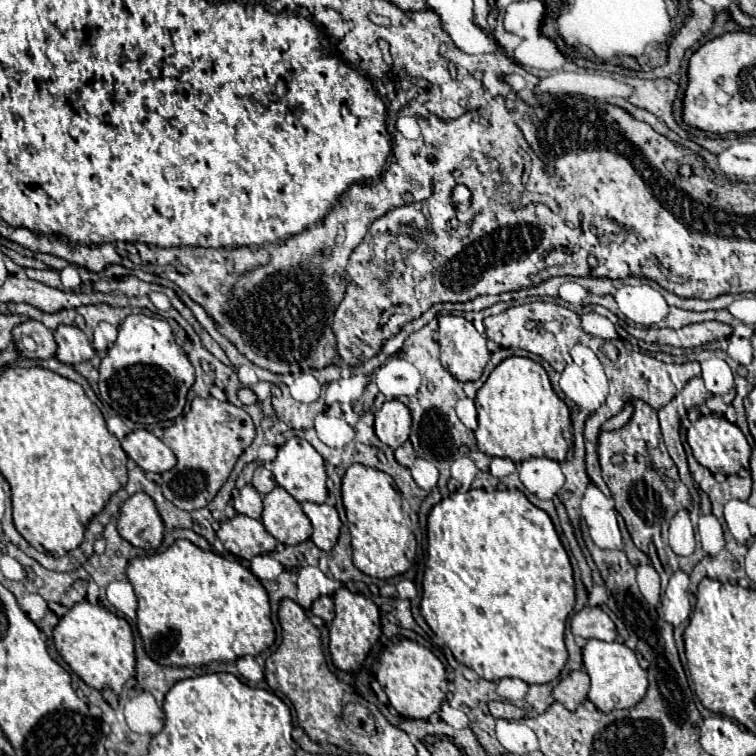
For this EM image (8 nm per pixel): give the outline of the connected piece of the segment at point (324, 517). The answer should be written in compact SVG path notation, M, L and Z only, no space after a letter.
M304 503L304 513L314 525L312 541L322 551L330 551L334 543L338 541L342 521L338 517L338 511L332 505L318 505L318 503Z

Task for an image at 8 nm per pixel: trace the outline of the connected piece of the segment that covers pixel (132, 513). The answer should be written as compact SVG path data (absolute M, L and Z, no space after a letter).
M136 493L122 503L118 533L134 547L140 547L144 551L158 549L164 537L164 523L148 495Z

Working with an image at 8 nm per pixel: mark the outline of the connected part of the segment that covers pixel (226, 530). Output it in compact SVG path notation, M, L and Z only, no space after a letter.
M236 515L234 519L226 519L216 535L232 555L242 559L252 559L262 553L272 553L278 543L264 529L262 521L246 515Z

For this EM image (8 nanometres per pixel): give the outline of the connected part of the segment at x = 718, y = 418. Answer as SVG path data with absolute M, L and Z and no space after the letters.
M702 415L696 423L692 423L692 427L688 429L688 443L692 447L696 461L706 469L710 469L712 473L734 475L740 473L742 469L748 469L750 445L744 433L722 415L706 415L706 417Z

